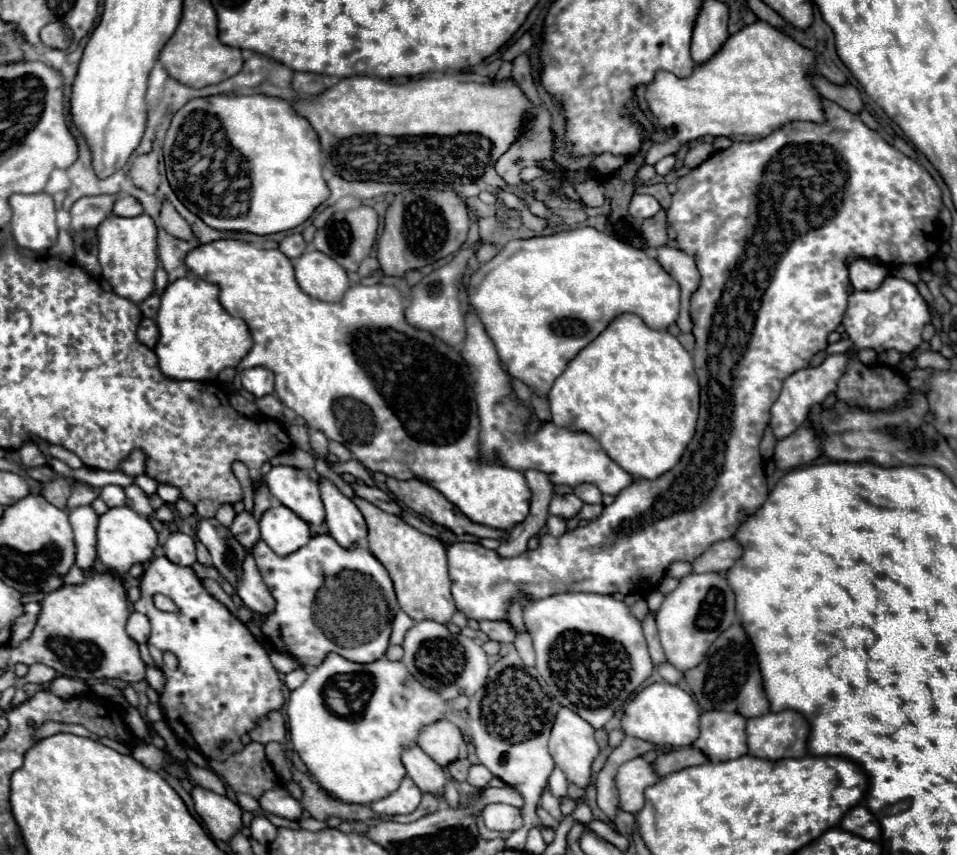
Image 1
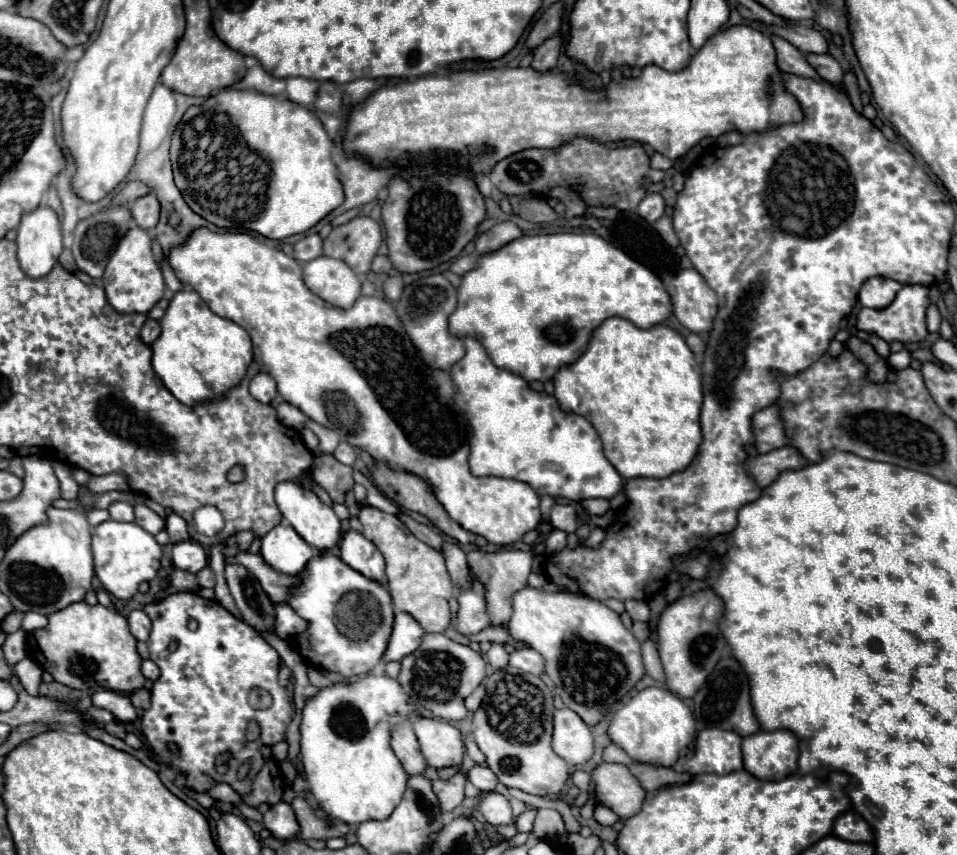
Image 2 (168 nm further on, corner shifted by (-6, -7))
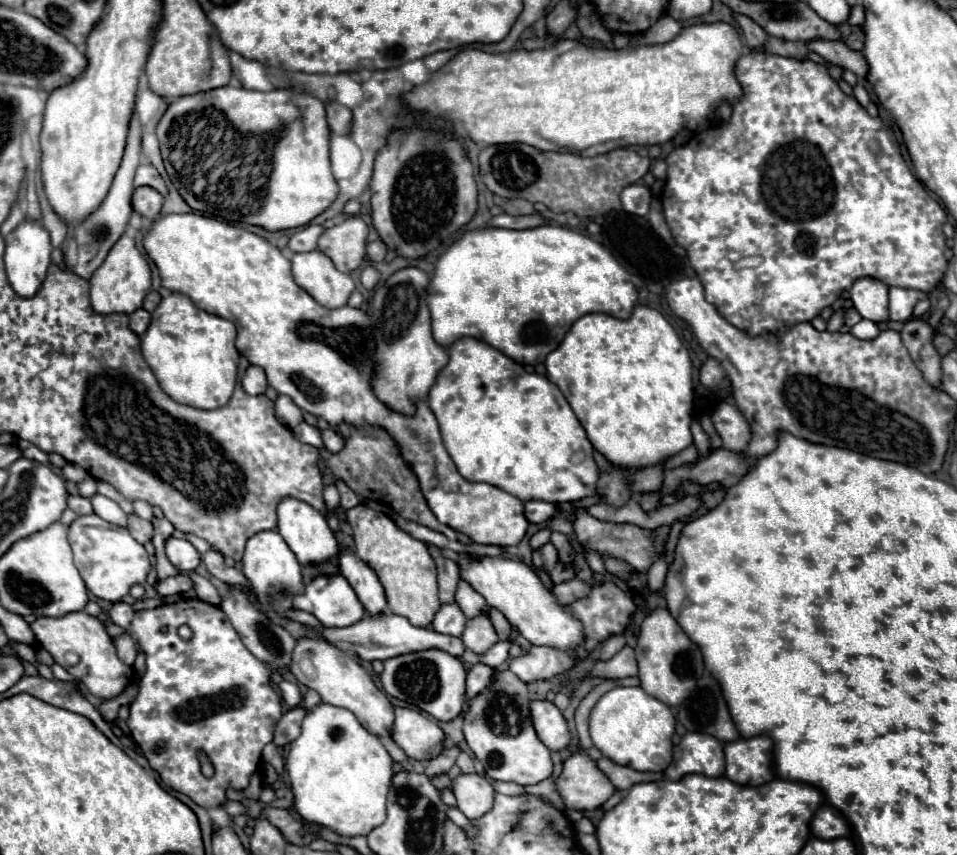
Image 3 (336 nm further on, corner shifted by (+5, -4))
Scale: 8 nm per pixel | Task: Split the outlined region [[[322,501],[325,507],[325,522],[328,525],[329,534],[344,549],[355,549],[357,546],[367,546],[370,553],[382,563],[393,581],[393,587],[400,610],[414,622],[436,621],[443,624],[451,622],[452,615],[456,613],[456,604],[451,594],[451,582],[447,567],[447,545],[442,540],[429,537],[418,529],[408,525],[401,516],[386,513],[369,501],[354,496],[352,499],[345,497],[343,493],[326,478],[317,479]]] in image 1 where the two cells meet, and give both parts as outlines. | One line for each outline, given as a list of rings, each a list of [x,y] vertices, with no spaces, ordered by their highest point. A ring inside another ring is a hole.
[[[326,478],[317,479],[325,507],[325,522],[329,534],[344,549],[367,546],[367,524],[364,516],[343,493]]]
[[[352,497],[367,524],[367,548],[382,563],[393,581],[400,610],[414,622],[451,622],[456,604],[451,594],[451,582],[447,567],[447,545],[442,540],[429,537],[408,525],[401,516],[386,513],[361,497]]]

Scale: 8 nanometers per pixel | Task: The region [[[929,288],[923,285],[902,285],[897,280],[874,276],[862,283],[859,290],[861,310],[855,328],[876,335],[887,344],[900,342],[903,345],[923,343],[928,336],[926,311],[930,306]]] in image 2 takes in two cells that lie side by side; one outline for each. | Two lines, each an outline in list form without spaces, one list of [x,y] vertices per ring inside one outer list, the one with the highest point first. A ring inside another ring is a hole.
[[[885,276],[868,278],[859,290],[858,303],[861,307],[884,309],[894,301],[896,294],[902,288],[903,285],[892,278],[885,278]]]
[[[903,285],[898,291],[894,301],[884,309],[861,307],[855,328],[866,332],[868,335],[876,335],[885,340],[887,344],[900,342],[903,345],[923,343],[928,336],[926,326],[926,311],[930,306],[929,288],[923,285]]]

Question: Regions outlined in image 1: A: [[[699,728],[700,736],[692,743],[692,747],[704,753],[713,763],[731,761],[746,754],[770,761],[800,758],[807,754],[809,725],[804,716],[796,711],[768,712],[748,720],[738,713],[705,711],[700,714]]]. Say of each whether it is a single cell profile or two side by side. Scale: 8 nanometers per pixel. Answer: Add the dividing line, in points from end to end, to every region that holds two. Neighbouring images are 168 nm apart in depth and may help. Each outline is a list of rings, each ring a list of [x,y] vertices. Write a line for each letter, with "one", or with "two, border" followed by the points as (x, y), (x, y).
A: two, border (747, 720), (744, 727), (747, 753)

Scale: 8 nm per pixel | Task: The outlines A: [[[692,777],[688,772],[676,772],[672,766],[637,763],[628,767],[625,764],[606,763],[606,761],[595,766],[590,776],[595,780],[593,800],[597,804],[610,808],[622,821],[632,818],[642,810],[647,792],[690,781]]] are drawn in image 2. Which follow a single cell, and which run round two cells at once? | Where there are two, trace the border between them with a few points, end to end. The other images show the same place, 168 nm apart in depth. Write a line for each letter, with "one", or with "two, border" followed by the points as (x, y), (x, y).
A: two, border (629, 767), (629, 770), (647, 791)

